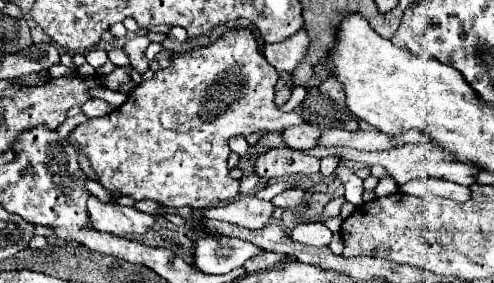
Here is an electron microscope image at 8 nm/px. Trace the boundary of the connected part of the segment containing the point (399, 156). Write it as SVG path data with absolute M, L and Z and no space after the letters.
M427 141L423 145L405 145L405 147L395 147L389 151L375 151L375 153L365 153L365 151L357 151L357 149L345 149L345 147L313 147L309 151L303 151L307 155L313 155L317 159L323 159L327 155L339 155L339 159L343 161L361 161L367 165L381 165L385 167L393 179L397 181L397 185L403 185L411 179L423 179L423 177L439 177L439 163L449 163L453 155L447 155L447 151L441 151L441 147L435 147L435 143Z

